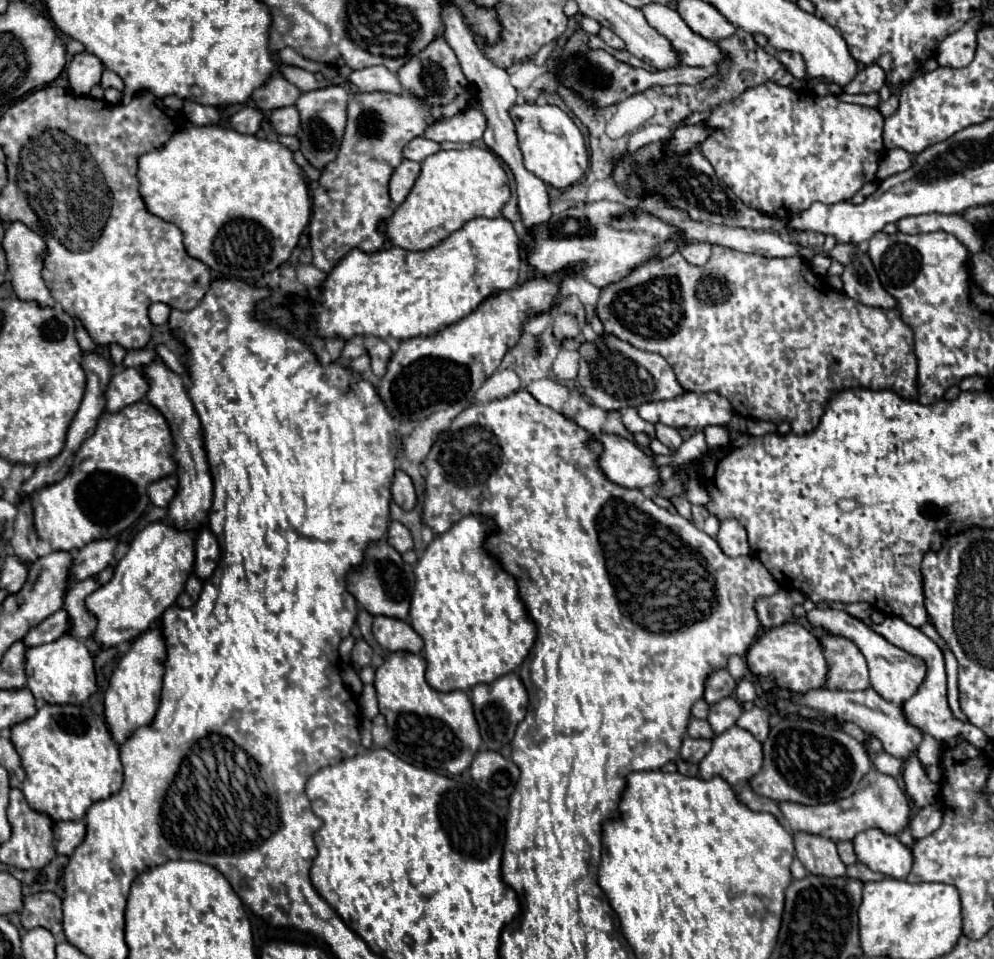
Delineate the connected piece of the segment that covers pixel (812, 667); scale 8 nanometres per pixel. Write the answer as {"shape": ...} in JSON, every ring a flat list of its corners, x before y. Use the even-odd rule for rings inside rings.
{"shape":[[787,622,783,626,763,632,757,638,757,642,747,650,745,662,755,676,769,676,777,682,779,688,787,688,791,692,805,694,825,684,827,662,821,652,821,646,809,630,805,630,801,624,795,622]]}

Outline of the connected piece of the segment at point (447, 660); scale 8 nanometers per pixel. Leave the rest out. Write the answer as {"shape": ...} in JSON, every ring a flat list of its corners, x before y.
{"shape":[[471,514,455,522,447,532,437,534,425,548,421,560,415,564,415,592,411,598,409,622,423,638,427,660,427,682,439,692,471,690,475,684,489,684,499,676,513,672,531,650,537,628,527,616,525,604,519,596,517,578,501,568,501,564,483,548,489,534,497,532,489,516]]}

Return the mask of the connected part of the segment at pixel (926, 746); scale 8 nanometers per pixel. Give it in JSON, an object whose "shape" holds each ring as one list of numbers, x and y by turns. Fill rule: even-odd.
{"shape":[[925,734,925,742,921,742,919,746,919,760,923,766,931,766,931,764,939,764,941,760,941,746,937,746,937,740,929,734]]}

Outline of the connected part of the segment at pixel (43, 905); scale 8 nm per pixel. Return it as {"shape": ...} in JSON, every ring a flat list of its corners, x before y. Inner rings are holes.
{"shape":[[39,892,23,898,21,924,25,930,43,926,51,934,61,934,61,898,53,892]]}

